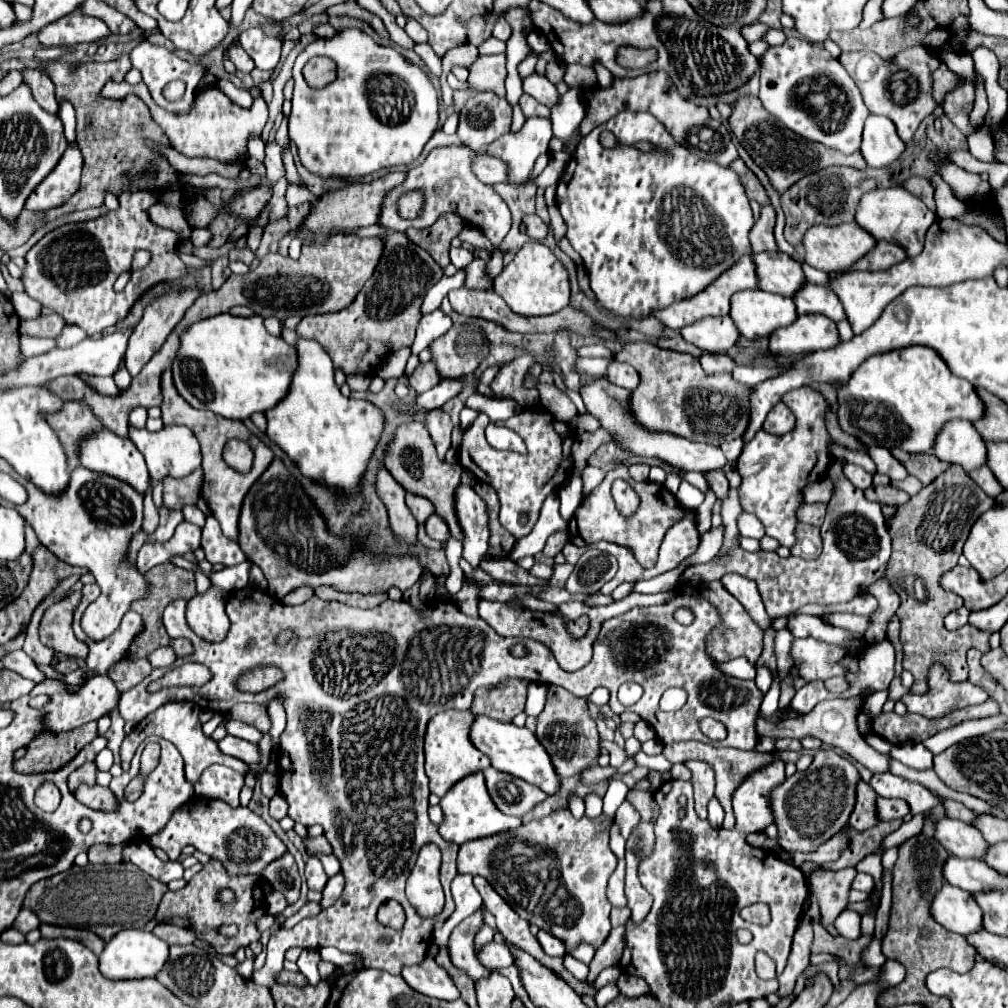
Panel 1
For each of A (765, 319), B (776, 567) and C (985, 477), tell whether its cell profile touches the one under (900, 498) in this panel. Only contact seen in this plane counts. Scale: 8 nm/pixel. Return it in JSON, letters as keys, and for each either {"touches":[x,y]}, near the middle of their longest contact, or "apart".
{"A":"apart","B":{"touches":[870,500]},"C":"apart"}

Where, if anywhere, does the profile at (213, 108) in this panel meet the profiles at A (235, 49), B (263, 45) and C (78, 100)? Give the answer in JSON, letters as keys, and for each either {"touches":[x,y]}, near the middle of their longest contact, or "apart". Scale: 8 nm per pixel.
{"A":"apart","B":"apart","C":{"touches":[147,107]}}

